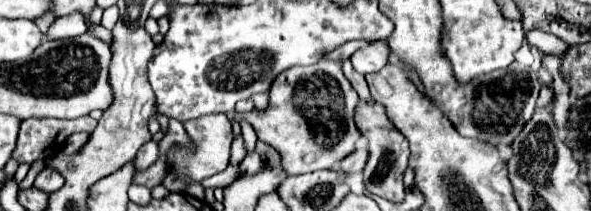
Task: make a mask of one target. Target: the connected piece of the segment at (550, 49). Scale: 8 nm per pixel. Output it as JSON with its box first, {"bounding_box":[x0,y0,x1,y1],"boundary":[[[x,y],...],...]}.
{"bounding_box":[526,31,568,60],"boundary":[[[530,31],[530,33],[526,35],[526,39],[528,39],[530,45],[538,47],[544,55],[556,55],[556,57],[559,57],[561,60],[563,60],[566,47],[568,47],[566,41],[562,41],[562,39],[556,37],[556,35],[544,33],[544,31]]]}

